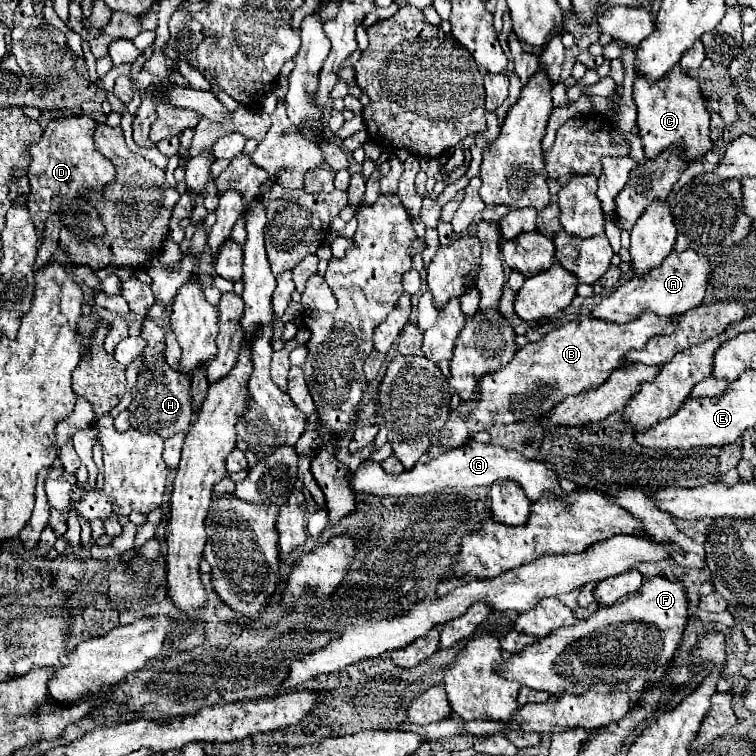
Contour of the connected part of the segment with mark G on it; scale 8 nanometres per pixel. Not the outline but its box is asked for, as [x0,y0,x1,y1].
[350,440,564,502]

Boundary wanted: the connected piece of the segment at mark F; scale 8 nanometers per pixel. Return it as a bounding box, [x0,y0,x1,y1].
[496,576,688,694]

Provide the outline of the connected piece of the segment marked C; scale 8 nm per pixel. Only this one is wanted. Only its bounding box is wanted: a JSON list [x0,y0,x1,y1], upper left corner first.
[634,64,712,160]

